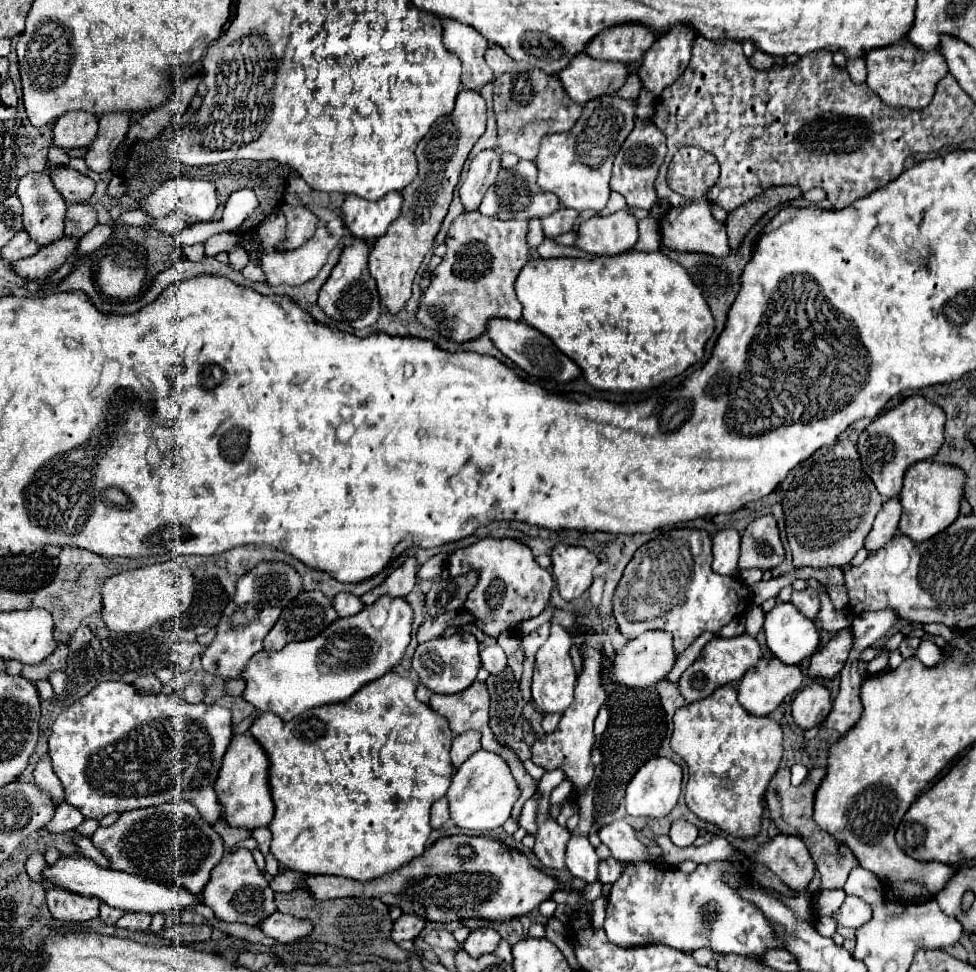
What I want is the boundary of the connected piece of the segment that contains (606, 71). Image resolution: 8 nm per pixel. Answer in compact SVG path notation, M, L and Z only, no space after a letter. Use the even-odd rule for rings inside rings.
M580 53L558 77L570 99L586 105L590 99L618 93L628 77L628 65L620 61L598 61Z

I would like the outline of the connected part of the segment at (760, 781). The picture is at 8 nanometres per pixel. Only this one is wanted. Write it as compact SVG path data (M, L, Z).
M730 685L718 687L714 695L694 701L690 705L680 707L674 713L674 733L670 739L670 747L678 753L688 765L688 785L686 785L686 803L690 811L694 811L702 821L714 823L720 831L748 839L756 837L762 829L764 815L764 795L770 779L778 771L782 759L782 729L770 717L756 717L744 711L738 703L736 689Z

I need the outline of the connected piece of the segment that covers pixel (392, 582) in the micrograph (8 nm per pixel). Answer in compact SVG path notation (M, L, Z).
M408 557L394 573L390 573L390 577L378 585L376 589L368 591L366 595L360 597L360 601L364 605L370 605L374 603L378 597L382 595L390 595L390 597L406 597L412 589L414 589L414 583L416 583L416 569L418 569L418 563L414 557Z

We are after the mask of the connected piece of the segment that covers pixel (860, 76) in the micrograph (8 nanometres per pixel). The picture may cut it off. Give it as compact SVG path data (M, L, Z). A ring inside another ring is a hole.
M850 59L848 61L848 75L850 75L850 79L854 79L854 83L864 83L866 81L864 59Z

